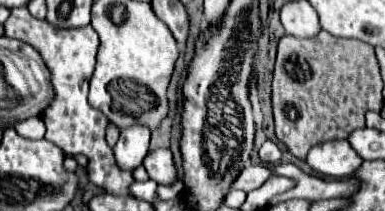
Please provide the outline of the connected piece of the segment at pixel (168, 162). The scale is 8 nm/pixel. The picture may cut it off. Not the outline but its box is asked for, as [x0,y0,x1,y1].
[143,148,177,184]

